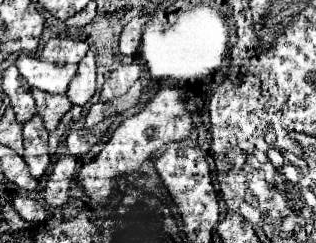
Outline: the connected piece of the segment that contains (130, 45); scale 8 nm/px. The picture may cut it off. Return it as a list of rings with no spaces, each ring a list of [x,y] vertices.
[[[139,16],[139,18],[133,18],[125,28],[123,28],[123,34],[121,34],[121,40],[119,40],[119,50],[121,54],[125,56],[133,56],[141,44],[141,28],[143,24],[149,20],[149,16]]]

